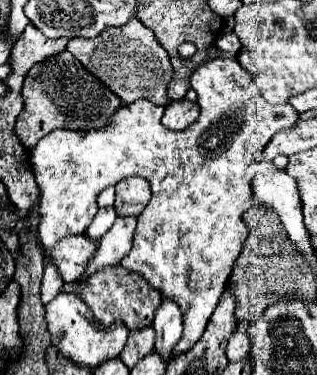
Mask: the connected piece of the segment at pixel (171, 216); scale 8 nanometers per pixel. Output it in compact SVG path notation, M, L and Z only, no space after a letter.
M215 58L203 62L191 74L191 88L197 92L197 102L203 108L199 120L187 130L165 130L165 126L161 124L165 107L149 100L137 100L133 104L121 106L121 110L113 114L113 120L101 130L53 130L43 136L43 140L37 142L37 146L31 150L31 166L41 190L39 240L47 250L51 250L61 238L83 234L87 230L98 212L97 196L103 188L114 186L129 176L141 176L149 180L153 196L137 218L133 248L121 260L121 266L139 272L149 284L153 284L153 288L157 288L163 296L177 300L177 304L181 306L185 330L181 340L173 348L173 356L189 352L193 344L203 336L205 326L225 292L225 282L229 278L233 262L237 260L247 238L243 212L257 204L251 186L254 178L253 165L259 162L255 160L255 156L267 148L269 140L277 132L293 128L299 120L299 114L293 112L289 104L273 106L265 102L253 76L249 76L237 60Z

